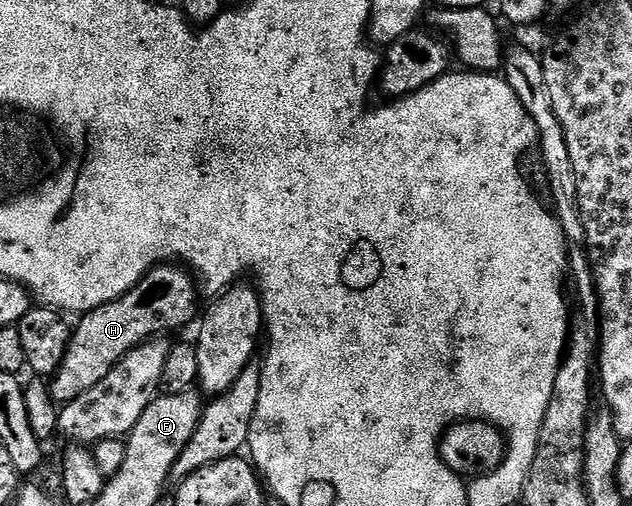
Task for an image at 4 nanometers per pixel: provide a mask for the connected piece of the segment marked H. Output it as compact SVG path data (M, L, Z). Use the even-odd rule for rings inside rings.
M167 262L144 274L144 278L140 278L140 282L120 299L85 313L79 319L82 321L73 325L66 356L52 377L50 392L54 399L59 405L75 400L84 394L84 390L92 390L92 386L96 386L96 382L100 382L100 378L104 378L104 374L108 374L108 370L112 370L112 366L124 358L124 354L145 340L170 334L166 332L174 332L185 324L193 325L200 316L198 292L200 288L195 277L185 267Z

